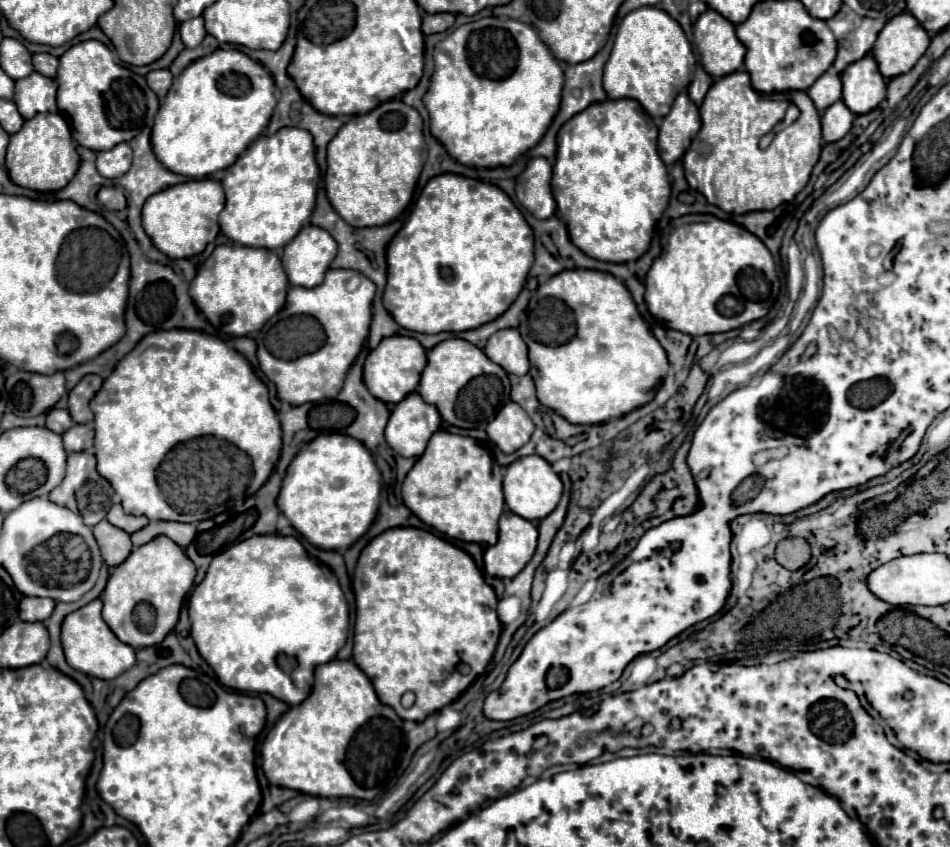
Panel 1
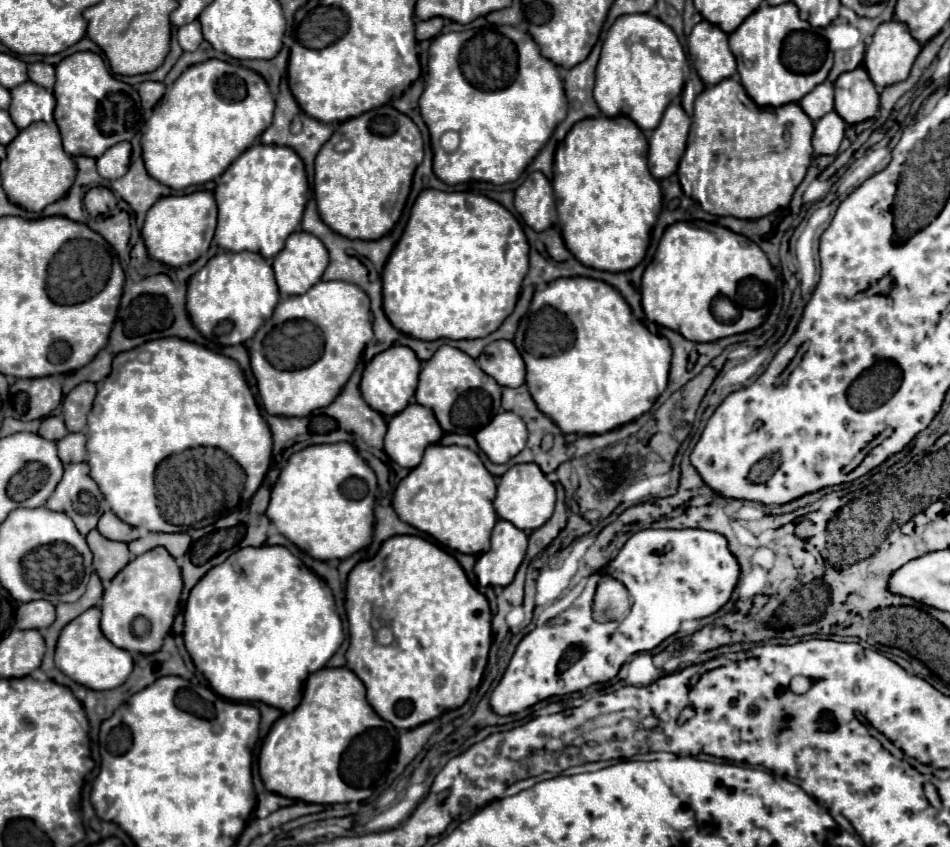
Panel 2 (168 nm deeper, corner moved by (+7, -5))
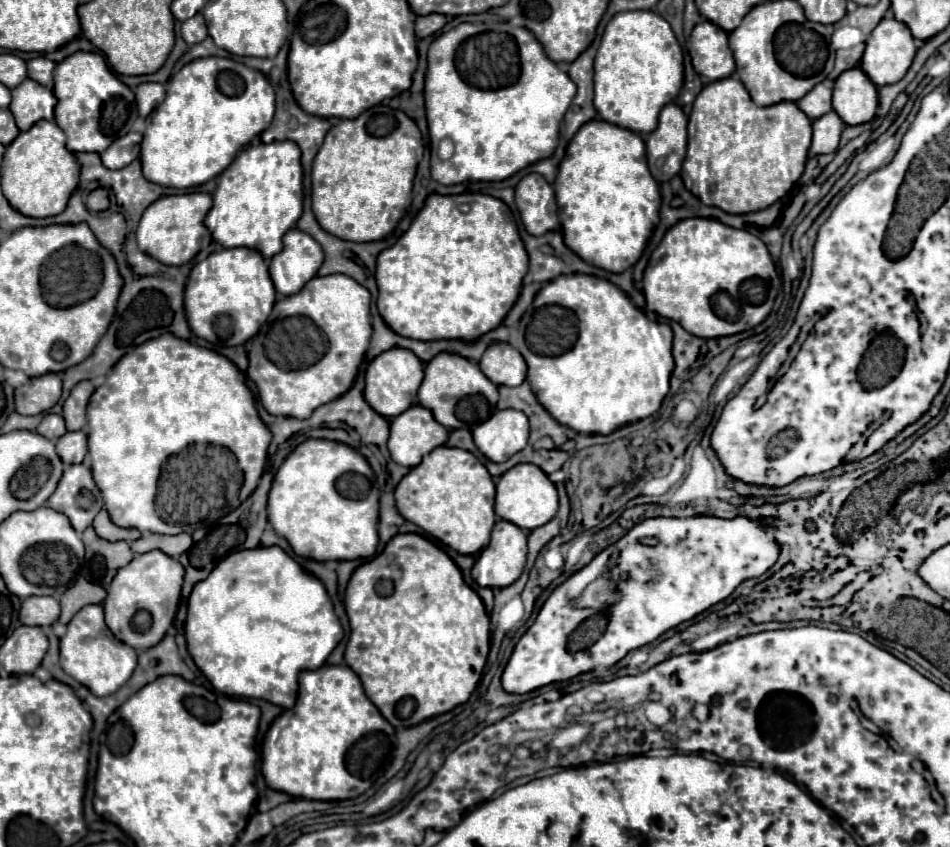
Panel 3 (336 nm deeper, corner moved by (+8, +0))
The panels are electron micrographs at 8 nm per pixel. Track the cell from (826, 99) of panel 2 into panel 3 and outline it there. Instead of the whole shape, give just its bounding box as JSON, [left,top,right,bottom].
[797,79,831,119]

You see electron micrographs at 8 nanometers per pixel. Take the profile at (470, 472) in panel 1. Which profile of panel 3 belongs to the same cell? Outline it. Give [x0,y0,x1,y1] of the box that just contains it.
[395,447,496,555]

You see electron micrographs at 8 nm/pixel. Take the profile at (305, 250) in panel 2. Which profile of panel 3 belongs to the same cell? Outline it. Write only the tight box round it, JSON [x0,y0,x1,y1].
[269,229,325,295]

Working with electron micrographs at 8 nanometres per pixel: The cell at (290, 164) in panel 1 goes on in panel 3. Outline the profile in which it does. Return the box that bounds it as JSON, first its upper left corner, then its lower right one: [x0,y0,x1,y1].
[205,141,303,257]

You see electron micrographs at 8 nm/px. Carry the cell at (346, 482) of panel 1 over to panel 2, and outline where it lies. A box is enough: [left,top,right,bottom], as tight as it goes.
[266,442,376,560]

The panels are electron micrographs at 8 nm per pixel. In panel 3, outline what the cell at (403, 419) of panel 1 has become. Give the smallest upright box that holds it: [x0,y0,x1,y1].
[387,403,449,467]

